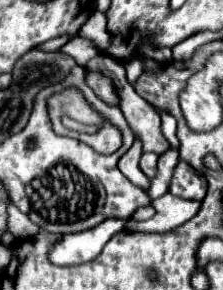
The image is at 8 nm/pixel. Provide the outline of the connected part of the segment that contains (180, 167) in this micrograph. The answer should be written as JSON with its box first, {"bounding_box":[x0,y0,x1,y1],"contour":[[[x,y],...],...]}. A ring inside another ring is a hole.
{"bounding_box":[169,161,207,201],"contour":[[[179,161],[169,183],[169,193],[181,199],[201,201],[207,191],[207,181],[187,161]]]}

